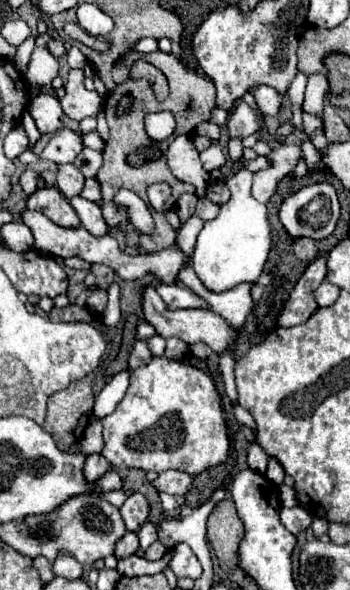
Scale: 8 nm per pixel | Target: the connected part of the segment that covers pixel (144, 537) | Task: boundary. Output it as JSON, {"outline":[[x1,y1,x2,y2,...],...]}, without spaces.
{"outline":[[146,522,146,524,140,528,138,538,140,538,140,548,142,548,142,550,148,550,148,546,158,538,158,534,156,534,156,526,150,524,150,522]]}

